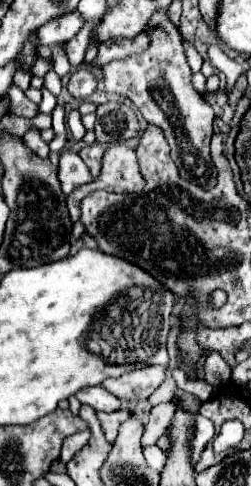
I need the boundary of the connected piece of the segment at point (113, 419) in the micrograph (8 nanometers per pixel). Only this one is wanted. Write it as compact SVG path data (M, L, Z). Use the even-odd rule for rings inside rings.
M118 409L114 413L102 413L102 411L96 411L98 419L100 419L100 425L102 425L102 431L106 435L106 441L112 443L118 435L118 427L130 417L130 411L128 409Z

